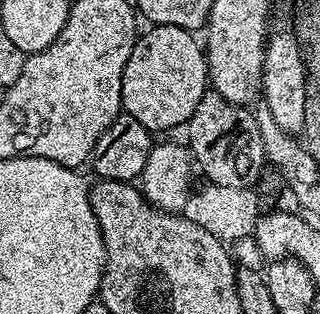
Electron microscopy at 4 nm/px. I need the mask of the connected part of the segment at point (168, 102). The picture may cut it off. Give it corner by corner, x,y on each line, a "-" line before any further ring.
178,27
148,28
149,35
142,34
139,42
131,49
131,57
127,57
127,65
123,69
121,82
121,105
124,114
135,117
139,125
143,125
150,133
169,131
172,127
188,124
191,113
195,113
195,105
205,96
209,81
209,62
205,60
204,50
199,49
196,34

